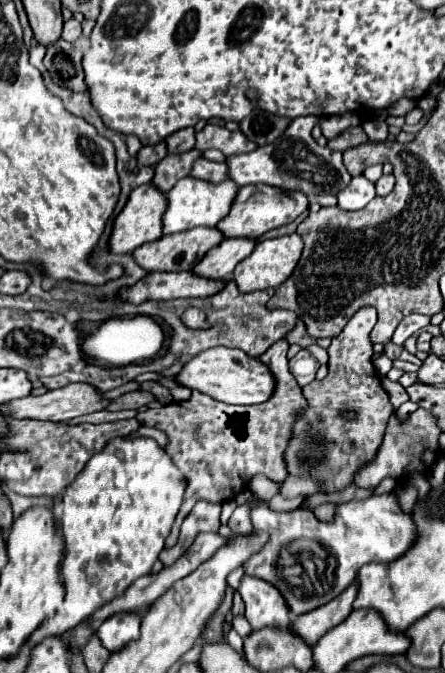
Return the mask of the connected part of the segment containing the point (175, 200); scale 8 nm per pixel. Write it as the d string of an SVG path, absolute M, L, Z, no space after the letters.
M193 177L179 179L177 185L167 193L169 207L167 207L165 219L163 219L163 233L165 235L179 233L179 231L187 231L187 229L193 229L199 225L215 227L231 211L237 191L239 191L239 187L235 187L235 183L231 183L231 181L209 183L209 181L201 181L201 179L193 179Z

